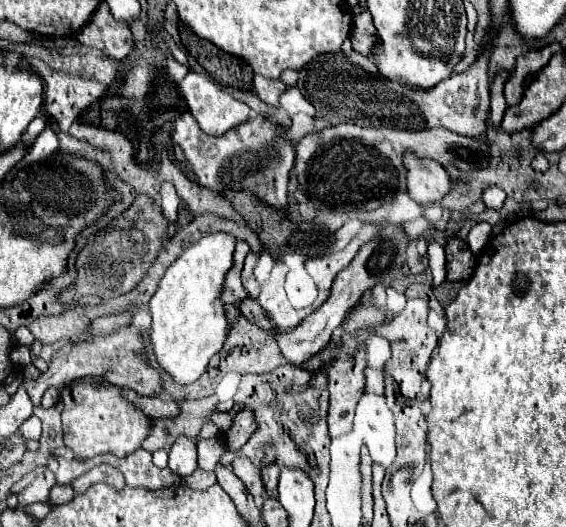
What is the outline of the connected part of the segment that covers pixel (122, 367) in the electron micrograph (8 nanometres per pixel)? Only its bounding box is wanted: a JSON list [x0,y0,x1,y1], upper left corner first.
[27,325,161,405]

